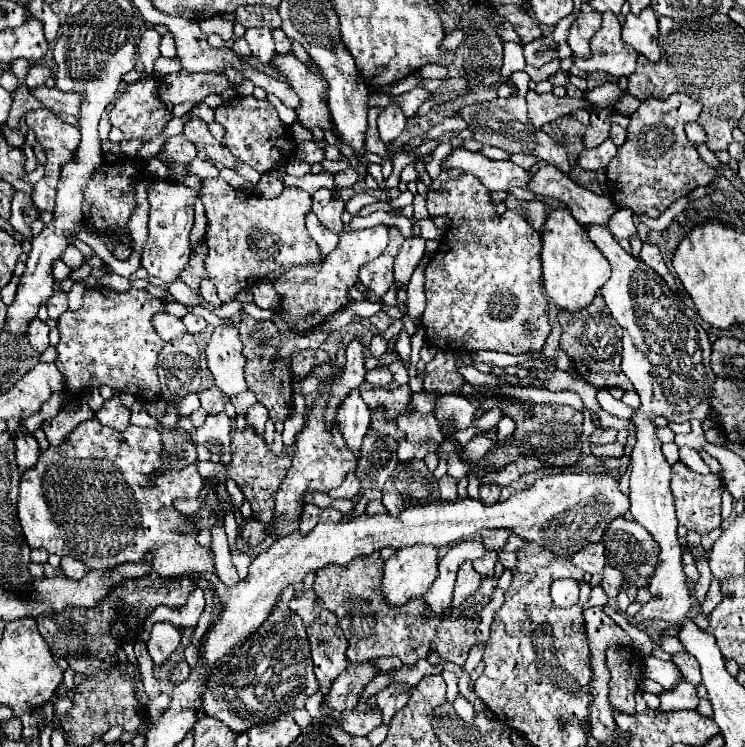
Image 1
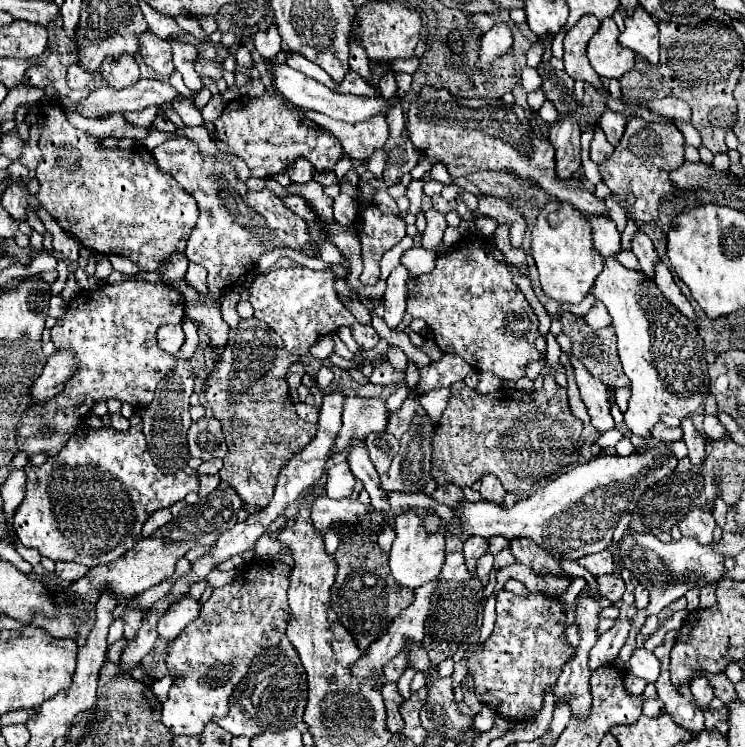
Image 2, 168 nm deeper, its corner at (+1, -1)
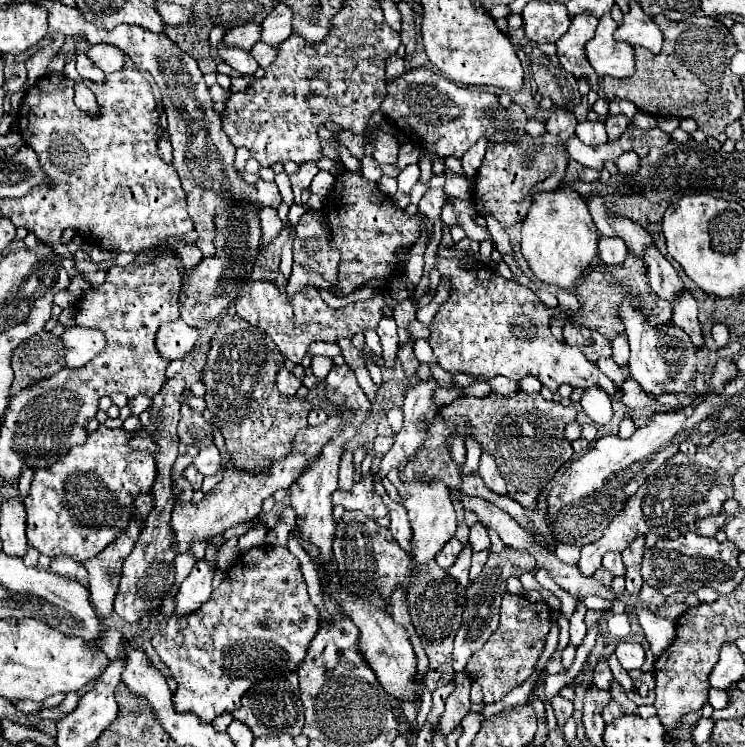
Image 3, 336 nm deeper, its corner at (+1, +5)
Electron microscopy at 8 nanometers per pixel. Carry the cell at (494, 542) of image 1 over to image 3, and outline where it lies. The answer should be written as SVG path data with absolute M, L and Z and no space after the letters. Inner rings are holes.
M467 544L463 550L461 550L461 554L459 554L459 558L457 558L457 562L449 568L449 574L453 576L453 578L457 578L463 586L467 586L469 584L469 566L471 566L471 554L473 554L473 548Z

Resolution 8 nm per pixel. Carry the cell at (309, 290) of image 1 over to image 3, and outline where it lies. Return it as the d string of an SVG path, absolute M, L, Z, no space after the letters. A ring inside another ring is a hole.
M251 280L247 292L235 302L235 308L249 324L265 330L285 358L301 362L311 342L337 342L341 338L351 338L357 332L375 330L383 316L381 310L385 308L385 300L376 295L364 302L350 303L333 310L321 300L321 290L317 290L317 286L305 286L293 296L287 296L287 288L277 288L275 280ZM259 306L263 306L263 316Z

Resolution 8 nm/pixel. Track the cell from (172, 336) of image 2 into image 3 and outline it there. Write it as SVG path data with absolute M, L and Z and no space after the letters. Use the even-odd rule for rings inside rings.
M173 320L161 326L161 330L157 332L157 348L161 352L161 356L175 360L175 358L183 358L197 342L199 338L199 330L187 326L183 320Z

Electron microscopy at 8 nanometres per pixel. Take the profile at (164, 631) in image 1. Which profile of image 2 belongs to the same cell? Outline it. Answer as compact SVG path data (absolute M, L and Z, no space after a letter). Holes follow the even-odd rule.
M193 598L173 604L173 608L169 608L169 616L165 616L165 620L161 620L161 624L157 624L159 636L171 642L173 638L179 636L179 632L189 622L193 622L199 616L199 610L201 610L201 602L193 600Z

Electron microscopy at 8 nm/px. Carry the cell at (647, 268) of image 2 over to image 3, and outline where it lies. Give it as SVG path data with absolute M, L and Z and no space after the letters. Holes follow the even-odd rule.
M653 244L645 246L645 250L643 250L643 262L647 266L647 278L649 278L651 290L659 298L669 300L673 304L677 292L683 286L683 282L677 276L675 268L661 256L661 252Z

